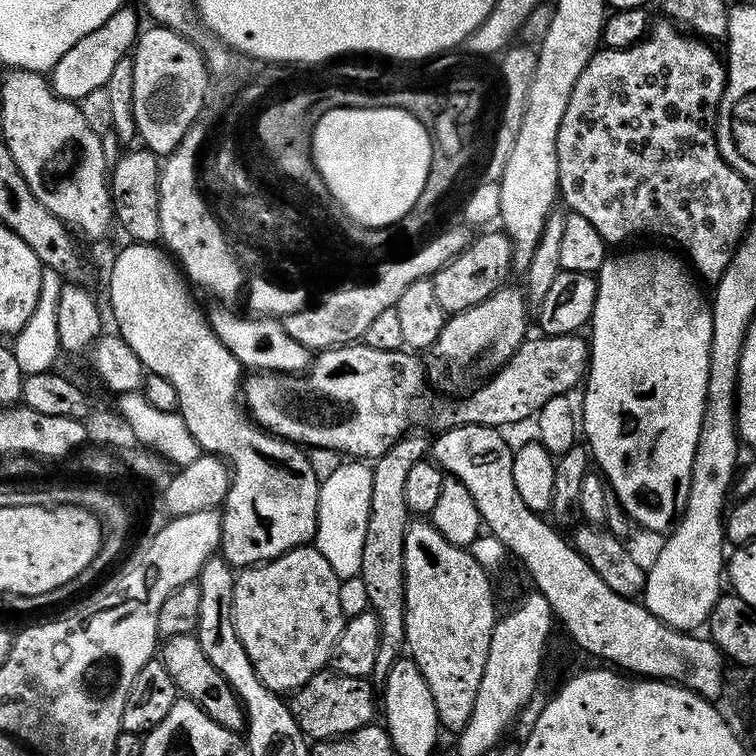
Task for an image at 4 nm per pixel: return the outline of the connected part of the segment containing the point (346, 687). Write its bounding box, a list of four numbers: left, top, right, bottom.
[290,670,378,741]

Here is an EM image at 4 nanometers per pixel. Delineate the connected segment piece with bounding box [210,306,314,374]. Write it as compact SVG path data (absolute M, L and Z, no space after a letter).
M216 306L210 312L210 323L216 331L216 336L234 354L241 365L248 370L262 372L283 372L285 374L300 374L312 363L313 353L306 346L294 342L291 331L284 328L276 318L253 318L251 315L235 316L228 306Z

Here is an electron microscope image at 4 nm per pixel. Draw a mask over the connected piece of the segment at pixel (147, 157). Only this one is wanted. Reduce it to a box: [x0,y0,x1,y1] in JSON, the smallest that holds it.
[109,148,160,243]

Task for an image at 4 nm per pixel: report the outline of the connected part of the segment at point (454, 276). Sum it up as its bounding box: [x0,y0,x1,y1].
[430,231,513,314]

